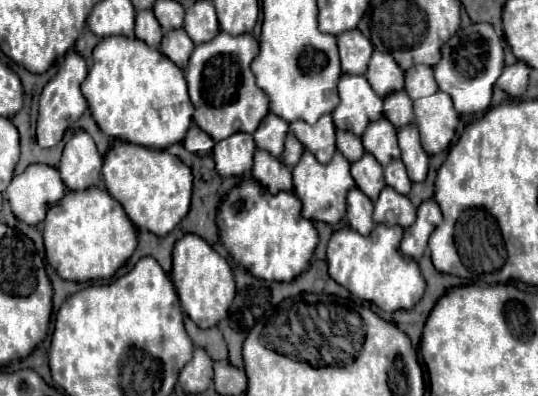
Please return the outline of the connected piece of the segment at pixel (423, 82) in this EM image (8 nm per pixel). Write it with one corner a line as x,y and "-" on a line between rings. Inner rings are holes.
413,65
405,71
405,91
415,101
417,97
427,97
437,93
437,83
433,69
429,65

